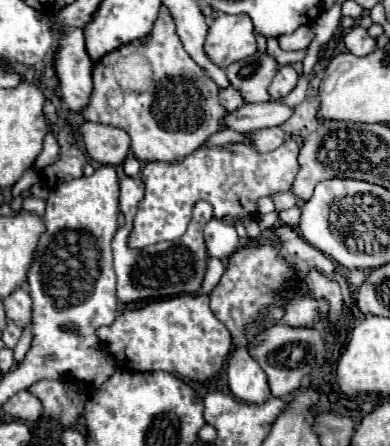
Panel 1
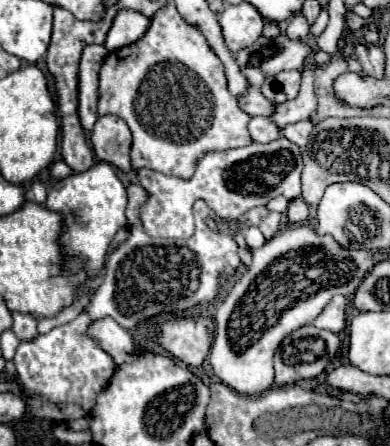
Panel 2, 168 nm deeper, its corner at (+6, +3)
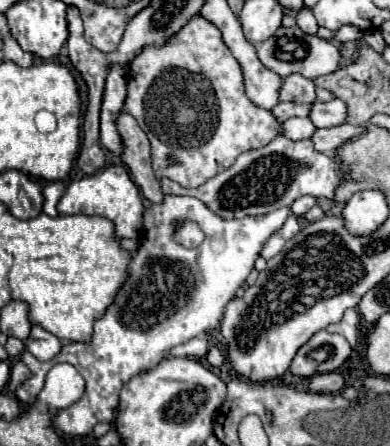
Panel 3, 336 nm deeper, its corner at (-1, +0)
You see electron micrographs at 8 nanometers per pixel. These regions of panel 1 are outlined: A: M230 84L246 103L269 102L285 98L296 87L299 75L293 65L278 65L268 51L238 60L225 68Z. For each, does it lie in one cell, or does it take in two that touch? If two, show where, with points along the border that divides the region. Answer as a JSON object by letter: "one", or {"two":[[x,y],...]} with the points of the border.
{"A":{"two":[[280,66],[268,86],[268,93],[271,98]]}}

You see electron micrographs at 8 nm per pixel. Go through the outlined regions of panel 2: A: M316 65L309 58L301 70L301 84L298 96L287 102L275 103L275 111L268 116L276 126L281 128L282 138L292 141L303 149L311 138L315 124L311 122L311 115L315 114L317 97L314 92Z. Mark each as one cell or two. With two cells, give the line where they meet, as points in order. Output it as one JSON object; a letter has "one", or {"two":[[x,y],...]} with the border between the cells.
{"A":{"two":[[310,120],[303,119],[292,122],[281,128]]}}

